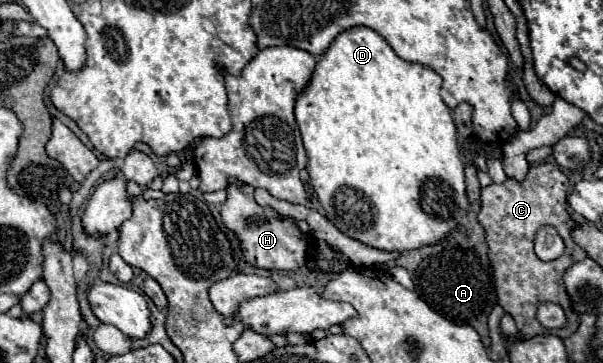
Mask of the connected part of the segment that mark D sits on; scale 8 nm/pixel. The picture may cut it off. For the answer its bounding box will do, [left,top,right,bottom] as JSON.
[295,27,471,253]

